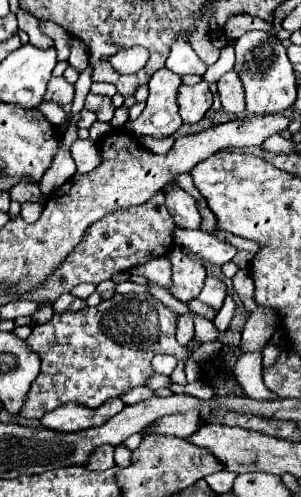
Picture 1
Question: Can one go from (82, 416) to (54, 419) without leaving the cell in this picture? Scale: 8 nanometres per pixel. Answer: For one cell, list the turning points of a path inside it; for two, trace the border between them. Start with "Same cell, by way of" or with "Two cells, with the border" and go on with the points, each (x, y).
Same cell, by way of (68, 414)

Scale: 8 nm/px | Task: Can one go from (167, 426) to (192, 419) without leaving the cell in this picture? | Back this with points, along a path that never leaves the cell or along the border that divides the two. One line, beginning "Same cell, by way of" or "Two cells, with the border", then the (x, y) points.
Same cell, by way of (179, 426)

